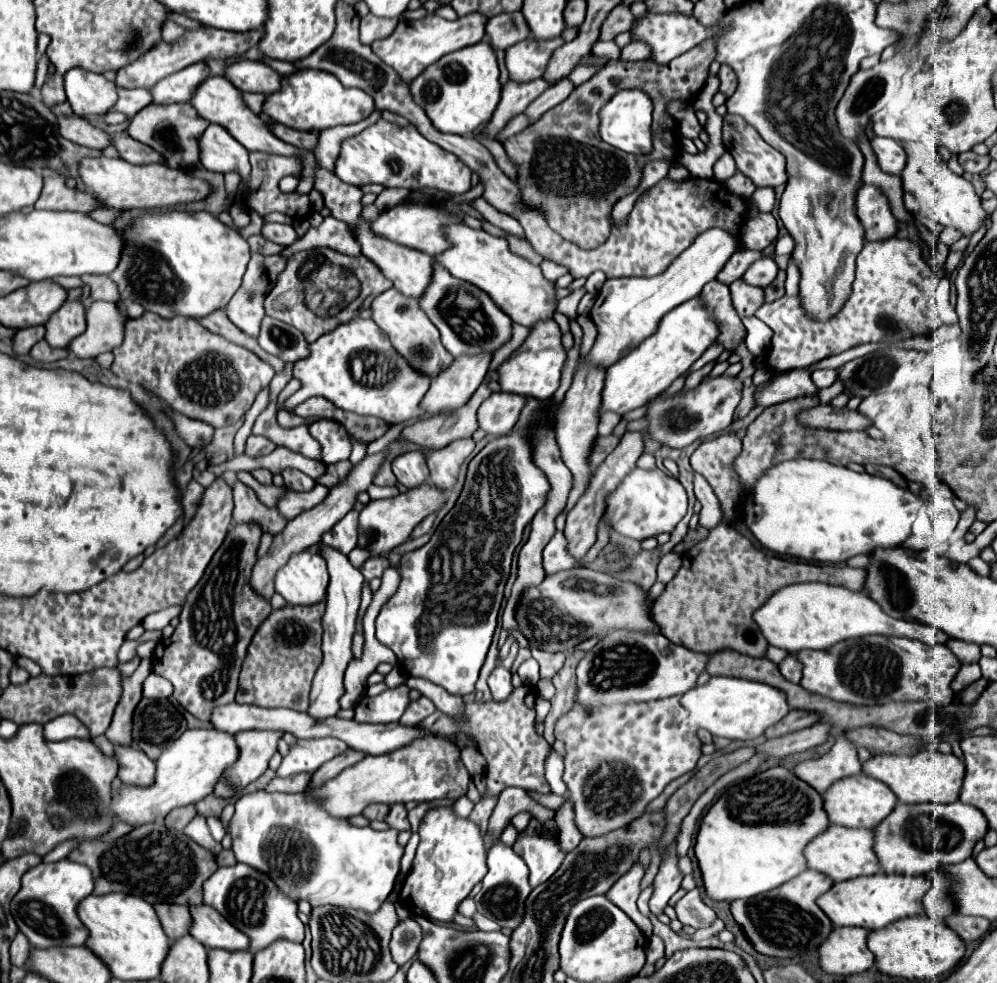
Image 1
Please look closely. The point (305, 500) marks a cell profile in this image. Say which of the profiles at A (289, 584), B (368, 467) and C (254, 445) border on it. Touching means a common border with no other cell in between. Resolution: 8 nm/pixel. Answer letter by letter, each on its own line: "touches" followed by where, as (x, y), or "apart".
A: apart
B: touches (312, 507)
C: apart

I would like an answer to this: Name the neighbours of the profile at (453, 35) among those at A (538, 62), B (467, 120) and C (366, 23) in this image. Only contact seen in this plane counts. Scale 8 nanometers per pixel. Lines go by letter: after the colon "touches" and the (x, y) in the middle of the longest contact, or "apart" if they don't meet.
A: apart
B: touches (444, 55)
C: touches (389, 34)

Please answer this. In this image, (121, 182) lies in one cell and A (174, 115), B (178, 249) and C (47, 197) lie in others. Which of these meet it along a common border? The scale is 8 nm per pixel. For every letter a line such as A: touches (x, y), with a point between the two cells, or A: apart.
A: touches (157, 151)
B: touches (162, 209)
C: touches (93, 193)

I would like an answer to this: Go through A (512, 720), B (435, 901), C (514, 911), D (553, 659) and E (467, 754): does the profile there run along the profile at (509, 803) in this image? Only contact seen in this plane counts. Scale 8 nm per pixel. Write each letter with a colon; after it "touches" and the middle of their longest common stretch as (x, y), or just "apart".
A: touches (513, 786)
B: touches (483, 844)
C: touches (492, 843)
D: apart
E: apart

